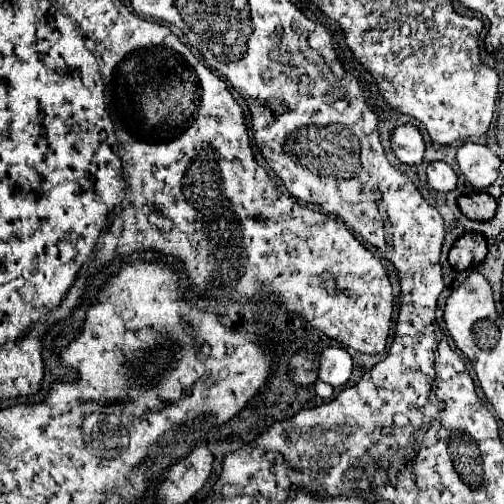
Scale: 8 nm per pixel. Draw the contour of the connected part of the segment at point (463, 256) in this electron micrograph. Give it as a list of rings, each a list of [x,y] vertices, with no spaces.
[[[467,233],[455,241],[449,251],[449,263],[457,271],[469,271],[479,265],[487,255],[487,241],[479,233]]]

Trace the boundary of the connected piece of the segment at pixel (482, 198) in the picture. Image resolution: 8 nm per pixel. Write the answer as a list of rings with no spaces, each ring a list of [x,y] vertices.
[[[485,191],[473,193],[473,195],[463,195],[463,197],[459,197],[457,203],[459,203],[461,213],[475,221],[491,221],[497,211],[497,201]]]

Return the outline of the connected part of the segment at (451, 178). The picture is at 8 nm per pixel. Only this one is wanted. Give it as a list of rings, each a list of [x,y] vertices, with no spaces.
[[[443,161],[429,163],[427,177],[429,177],[431,189],[435,189],[435,191],[449,193],[449,191],[453,191],[457,187],[457,175],[455,175],[455,171],[447,163],[443,163]]]

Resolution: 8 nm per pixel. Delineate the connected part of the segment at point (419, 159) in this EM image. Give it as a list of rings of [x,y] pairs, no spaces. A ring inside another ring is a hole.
[[[401,125],[393,129],[391,143],[393,143],[393,153],[401,163],[407,163],[407,165],[423,163],[425,143],[415,125]]]

